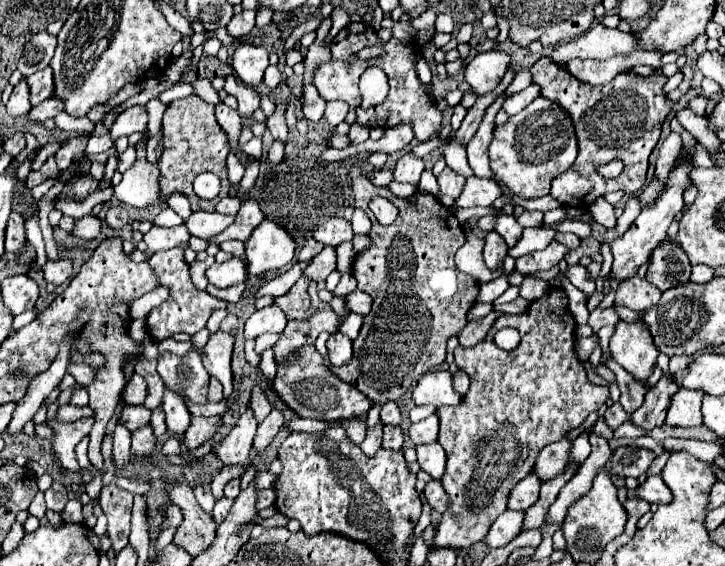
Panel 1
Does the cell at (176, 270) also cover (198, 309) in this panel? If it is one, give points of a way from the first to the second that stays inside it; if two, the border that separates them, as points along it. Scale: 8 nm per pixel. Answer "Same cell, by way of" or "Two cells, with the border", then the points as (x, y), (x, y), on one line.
Same cell, by way of (191, 290)

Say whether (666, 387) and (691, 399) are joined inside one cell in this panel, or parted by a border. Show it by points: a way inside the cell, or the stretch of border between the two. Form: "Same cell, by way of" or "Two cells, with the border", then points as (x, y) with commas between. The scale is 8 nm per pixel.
Two cells, with the border (664, 425), (672, 397), (679, 391), (680, 387)

